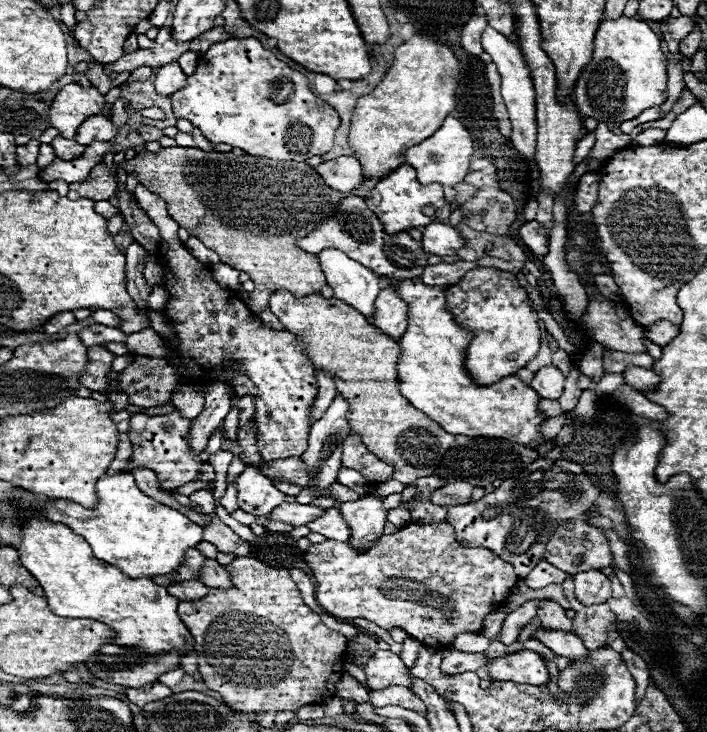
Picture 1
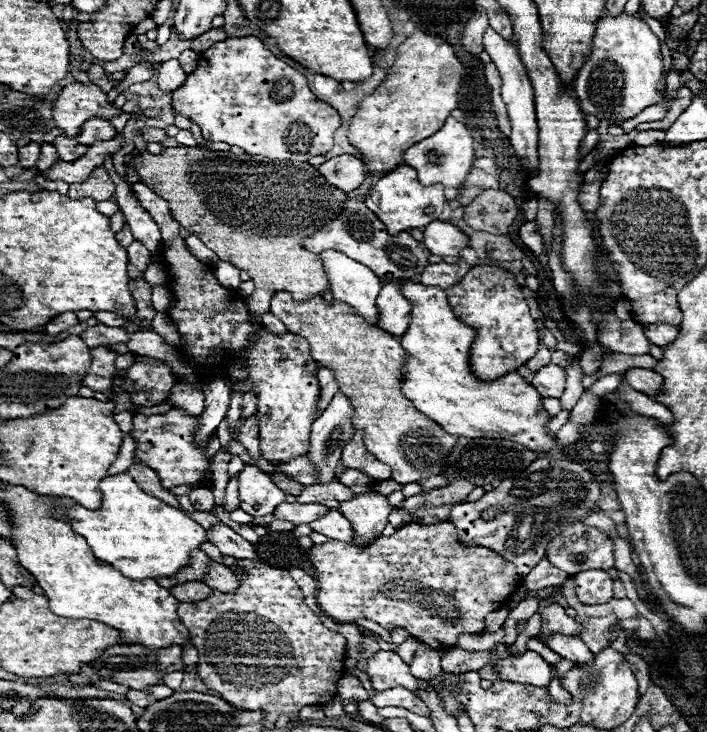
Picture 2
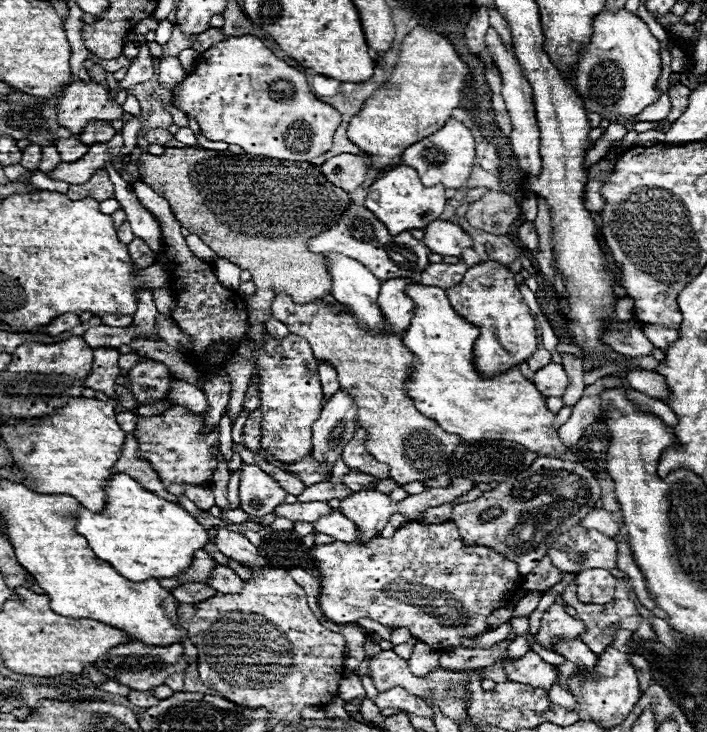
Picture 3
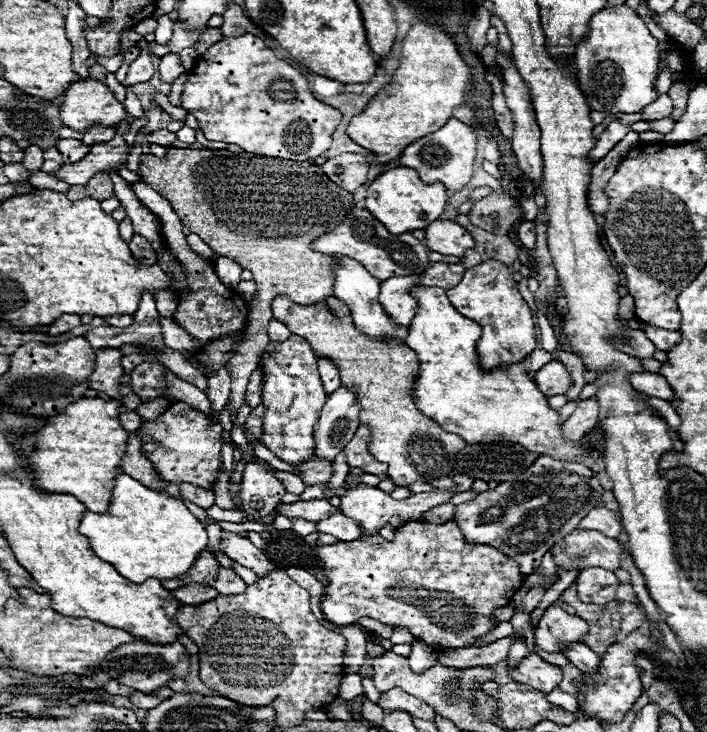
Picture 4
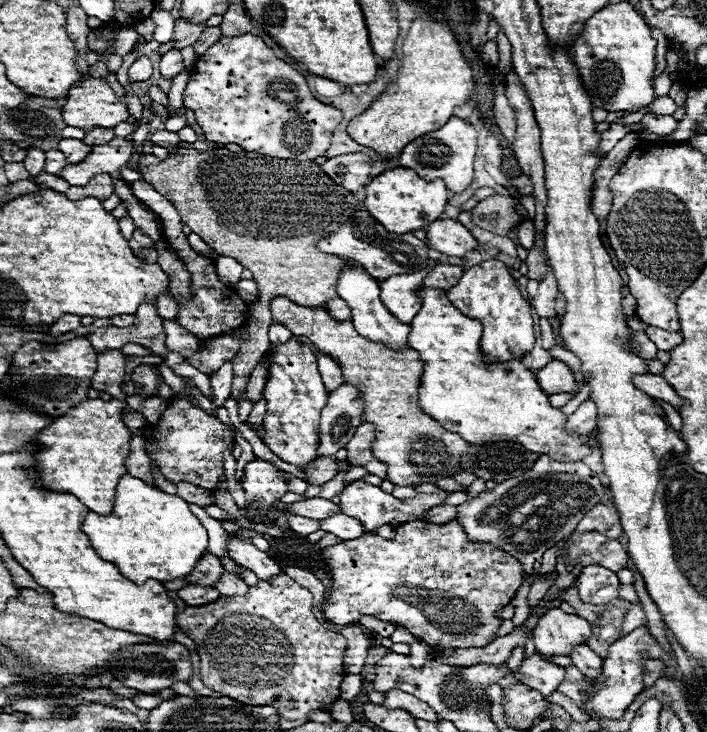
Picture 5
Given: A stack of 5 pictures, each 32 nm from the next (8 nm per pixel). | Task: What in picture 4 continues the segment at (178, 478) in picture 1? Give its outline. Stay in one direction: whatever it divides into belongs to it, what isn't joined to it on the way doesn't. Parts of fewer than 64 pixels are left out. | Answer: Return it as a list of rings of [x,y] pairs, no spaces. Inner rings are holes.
[[[174,402],[160,418],[156,418],[156,424],[144,422],[136,434],[142,438],[142,452],[152,460],[156,472],[166,482],[190,482],[208,490],[214,488],[216,476],[222,466],[220,452],[224,444],[224,428],[220,422],[212,420],[200,410],[194,410],[186,402]]]

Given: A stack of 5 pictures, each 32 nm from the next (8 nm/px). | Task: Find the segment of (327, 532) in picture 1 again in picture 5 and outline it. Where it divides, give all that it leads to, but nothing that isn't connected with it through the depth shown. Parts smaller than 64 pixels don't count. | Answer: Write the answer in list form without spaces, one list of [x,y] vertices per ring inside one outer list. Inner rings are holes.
[[[346,514],[322,520],[320,528],[324,532],[330,532],[330,534],[342,538],[342,540],[354,540],[354,538],[358,538],[358,536],[364,534],[364,526],[356,518],[346,516]]]

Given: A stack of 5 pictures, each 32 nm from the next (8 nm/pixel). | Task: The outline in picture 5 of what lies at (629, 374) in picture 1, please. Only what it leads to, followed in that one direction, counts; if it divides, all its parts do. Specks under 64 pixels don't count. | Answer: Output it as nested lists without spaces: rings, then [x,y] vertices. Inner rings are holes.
[[[650,374],[650,376],[634,376],[634,386],[640,388],[640,390],[644,390],[652,398],[658,398],[658,400],[668,402],[676,410],[680,410],[682,404],[684,404],[684,398],[678,398],[676,392],[674,392],[674,388],[662,376],[656,376],[656,374]]]

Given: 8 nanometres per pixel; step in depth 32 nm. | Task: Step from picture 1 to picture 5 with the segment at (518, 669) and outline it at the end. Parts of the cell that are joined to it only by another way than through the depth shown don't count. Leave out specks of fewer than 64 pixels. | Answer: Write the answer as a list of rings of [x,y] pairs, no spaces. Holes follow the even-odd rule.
[[[538,654],[524,658],[520,670],[514,674],[514,678],[534,690],[538,690],[542,696],[550,696],[556,692],[556,688],[566,680],[566,668],[552,664]]]

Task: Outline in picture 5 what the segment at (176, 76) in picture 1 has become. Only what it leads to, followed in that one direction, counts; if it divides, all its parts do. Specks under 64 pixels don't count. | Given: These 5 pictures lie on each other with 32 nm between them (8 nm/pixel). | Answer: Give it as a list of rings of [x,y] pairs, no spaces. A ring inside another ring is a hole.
[[[170,50],[166,54],[162,54],[162,60],[160,60],[160,72],[164,78],[174,78],[176,74],[180,74],[184,70],[184,64],[182,64],[182,54],[180,50]]]

